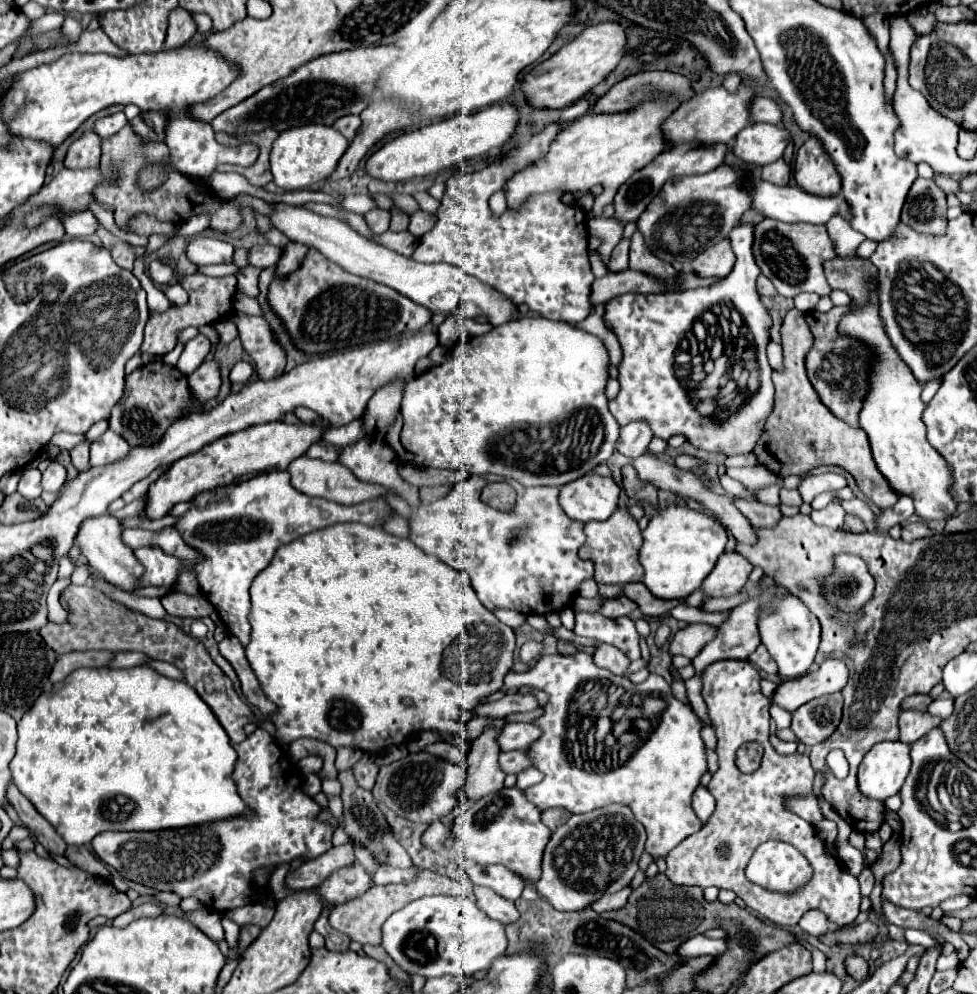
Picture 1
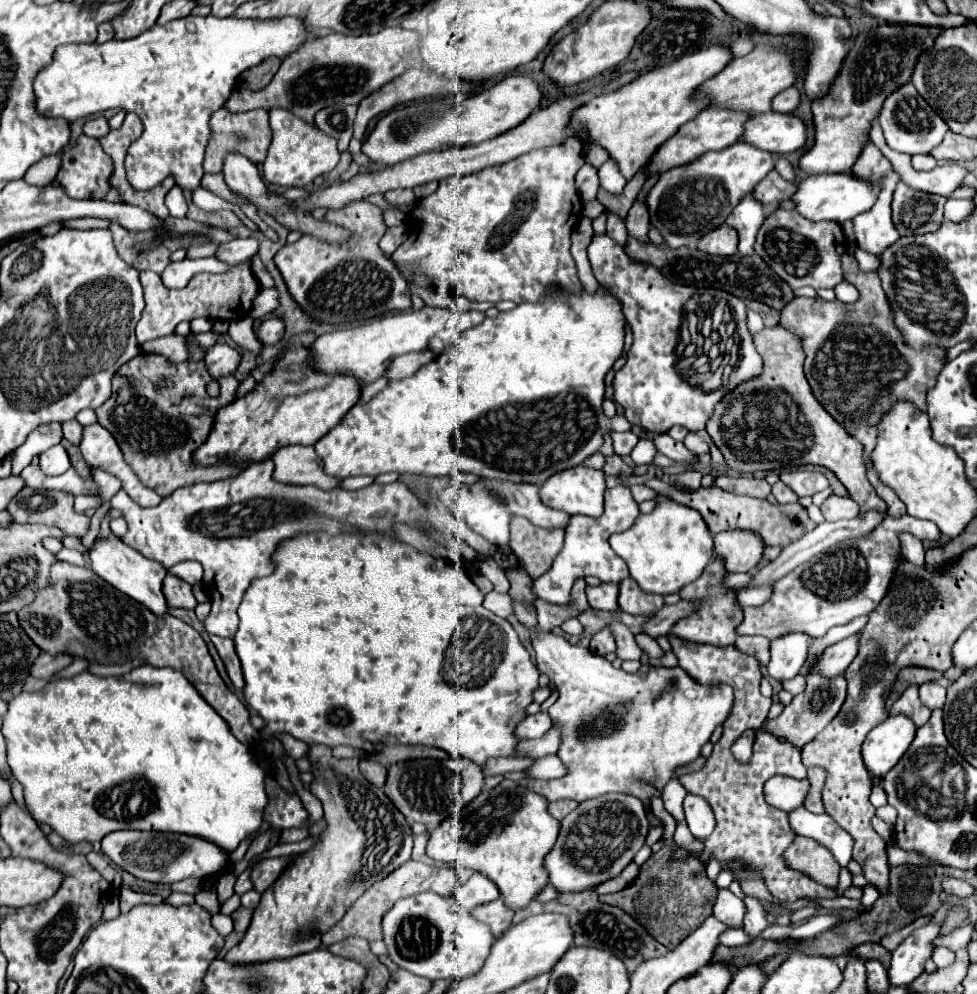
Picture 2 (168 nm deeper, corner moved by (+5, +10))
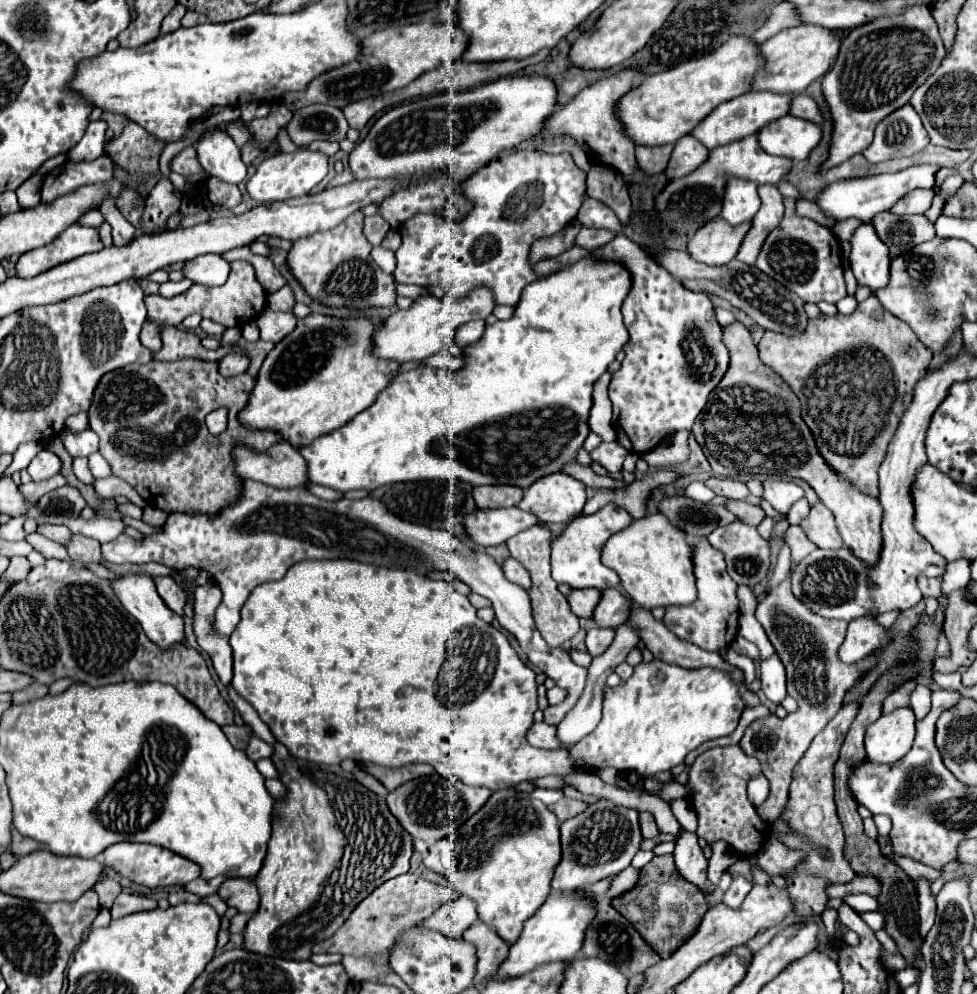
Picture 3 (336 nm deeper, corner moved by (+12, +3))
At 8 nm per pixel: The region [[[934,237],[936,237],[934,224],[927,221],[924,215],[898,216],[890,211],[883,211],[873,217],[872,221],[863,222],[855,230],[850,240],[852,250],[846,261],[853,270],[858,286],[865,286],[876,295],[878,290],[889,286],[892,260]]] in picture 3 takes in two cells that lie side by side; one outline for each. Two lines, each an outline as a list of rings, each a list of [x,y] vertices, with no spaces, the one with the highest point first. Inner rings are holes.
[[[883,211],[870,222],[877,237],[887,245],[890,260],[936,237],[934,224],[927,221],[924,215],[898,216]]]
[[[863,222],[861,226],[855,230],[850,242],[852,250],[846,261],[853,270],[858,286],[865,286],[870,289],[872,294],[876,295],[878,290],[889,286],[890,263],[892,263],[889,257],[889,249],[887,245],[877,237],[877,233],[874,232],[871,222]]]

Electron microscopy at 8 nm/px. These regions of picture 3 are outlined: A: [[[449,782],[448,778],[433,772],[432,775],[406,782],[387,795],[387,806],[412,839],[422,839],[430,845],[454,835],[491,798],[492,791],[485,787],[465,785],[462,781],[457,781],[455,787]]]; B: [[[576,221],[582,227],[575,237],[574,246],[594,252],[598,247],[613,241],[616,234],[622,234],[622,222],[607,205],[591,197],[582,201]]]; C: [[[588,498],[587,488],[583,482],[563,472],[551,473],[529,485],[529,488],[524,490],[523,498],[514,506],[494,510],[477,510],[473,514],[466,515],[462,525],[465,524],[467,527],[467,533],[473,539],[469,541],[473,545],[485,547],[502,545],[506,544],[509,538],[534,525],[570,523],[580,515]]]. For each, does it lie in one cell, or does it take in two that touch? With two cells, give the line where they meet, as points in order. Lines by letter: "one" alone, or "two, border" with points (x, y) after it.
A: one
B: two, border (582, 226), (606, 228), (615, 234)
C: two, border (514, 506), (530, 512), (540, 523)

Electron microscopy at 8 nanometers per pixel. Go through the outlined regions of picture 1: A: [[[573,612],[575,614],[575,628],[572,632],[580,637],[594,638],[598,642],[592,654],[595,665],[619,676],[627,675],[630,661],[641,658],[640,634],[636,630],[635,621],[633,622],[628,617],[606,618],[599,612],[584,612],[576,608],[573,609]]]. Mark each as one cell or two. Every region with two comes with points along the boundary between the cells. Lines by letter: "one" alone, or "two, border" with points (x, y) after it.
A: two, border (598, 643), (607, 642), (615, 645), (630, 660)

